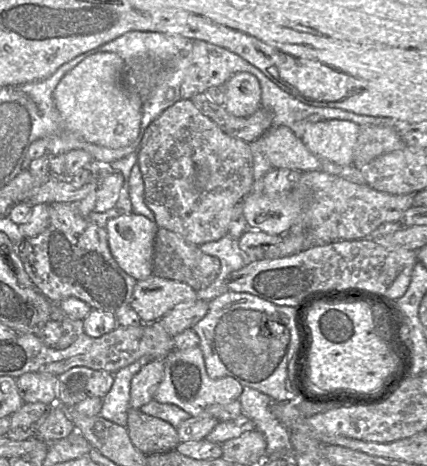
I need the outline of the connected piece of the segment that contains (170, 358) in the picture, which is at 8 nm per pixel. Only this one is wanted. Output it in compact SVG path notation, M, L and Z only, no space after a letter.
M199 346L172 350L164 358L164 375L154 393L154 399L159 403L168 403L178 406L191 417L214 417L225 405L239 399L243 385L232 377L212 379L208 376Z

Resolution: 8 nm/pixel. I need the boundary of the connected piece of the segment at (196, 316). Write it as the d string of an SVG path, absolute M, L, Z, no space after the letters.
M197 298L192 302L177 305L158 322L169 335L175 337L198 323L207 314L208 308L209 301Z

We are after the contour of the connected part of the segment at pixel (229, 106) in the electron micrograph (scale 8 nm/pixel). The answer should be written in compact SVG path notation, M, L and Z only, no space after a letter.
M248 72L232 75L224 84L225 109L236 117L248 117L261 107L261 87L258 79Z

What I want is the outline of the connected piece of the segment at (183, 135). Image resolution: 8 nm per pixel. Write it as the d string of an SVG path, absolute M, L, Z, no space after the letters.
M190 99L178 100L151 122L143 133L137 156L144 181L144 200L154 214L155 223L197 246L228 234L235 206L254 184L250 144L225 133Z

